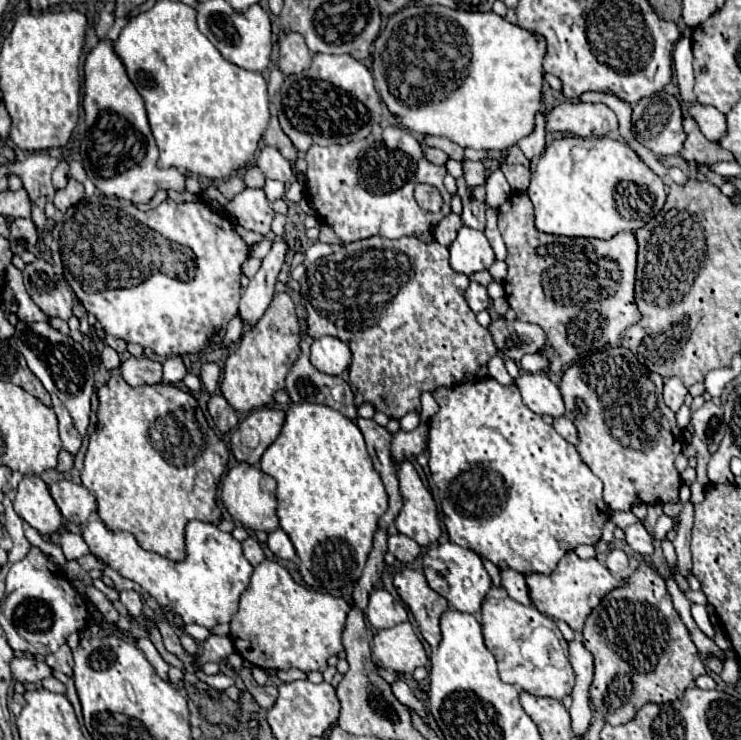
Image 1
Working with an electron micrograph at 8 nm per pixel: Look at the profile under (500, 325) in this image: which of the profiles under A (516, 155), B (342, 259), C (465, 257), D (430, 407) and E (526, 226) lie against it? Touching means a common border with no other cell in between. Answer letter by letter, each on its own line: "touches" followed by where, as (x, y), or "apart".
A: apart
B: touches (493, 340)
C: apart
D: apart
E: touches (540, 328)

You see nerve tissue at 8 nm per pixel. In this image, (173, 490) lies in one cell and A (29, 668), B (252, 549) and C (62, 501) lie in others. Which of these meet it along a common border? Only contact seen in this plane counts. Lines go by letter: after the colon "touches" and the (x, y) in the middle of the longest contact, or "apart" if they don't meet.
A: apart
B: apart
C: touches (92, 494)

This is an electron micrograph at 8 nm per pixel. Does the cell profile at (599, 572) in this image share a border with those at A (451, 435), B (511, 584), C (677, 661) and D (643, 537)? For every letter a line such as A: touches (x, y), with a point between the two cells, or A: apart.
A: touches (553, 570)
B: touches (527, 589)
C: touches (598, 604)
D: apart

